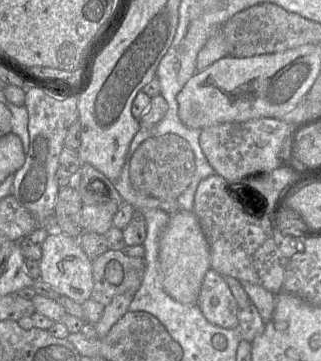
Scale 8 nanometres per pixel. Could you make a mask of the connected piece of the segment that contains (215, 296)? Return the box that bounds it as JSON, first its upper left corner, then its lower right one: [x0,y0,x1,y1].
[196,269,238,329]

